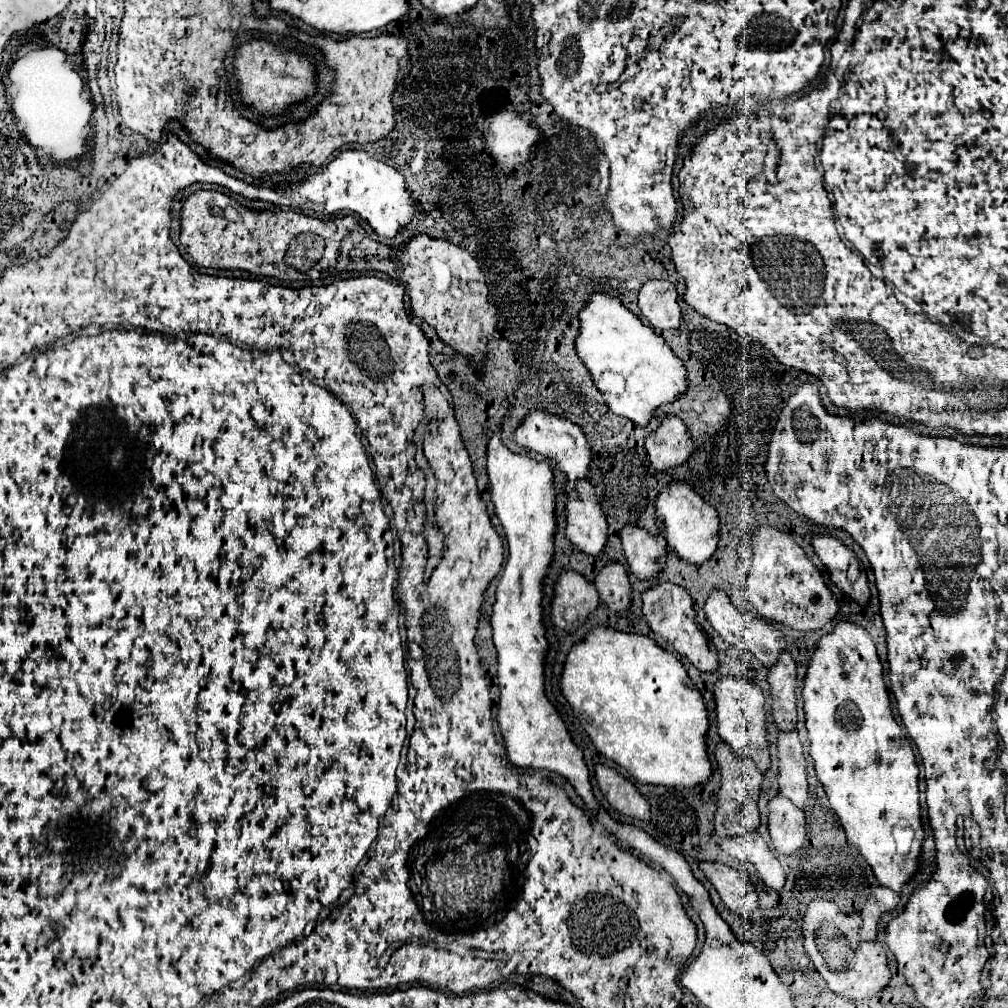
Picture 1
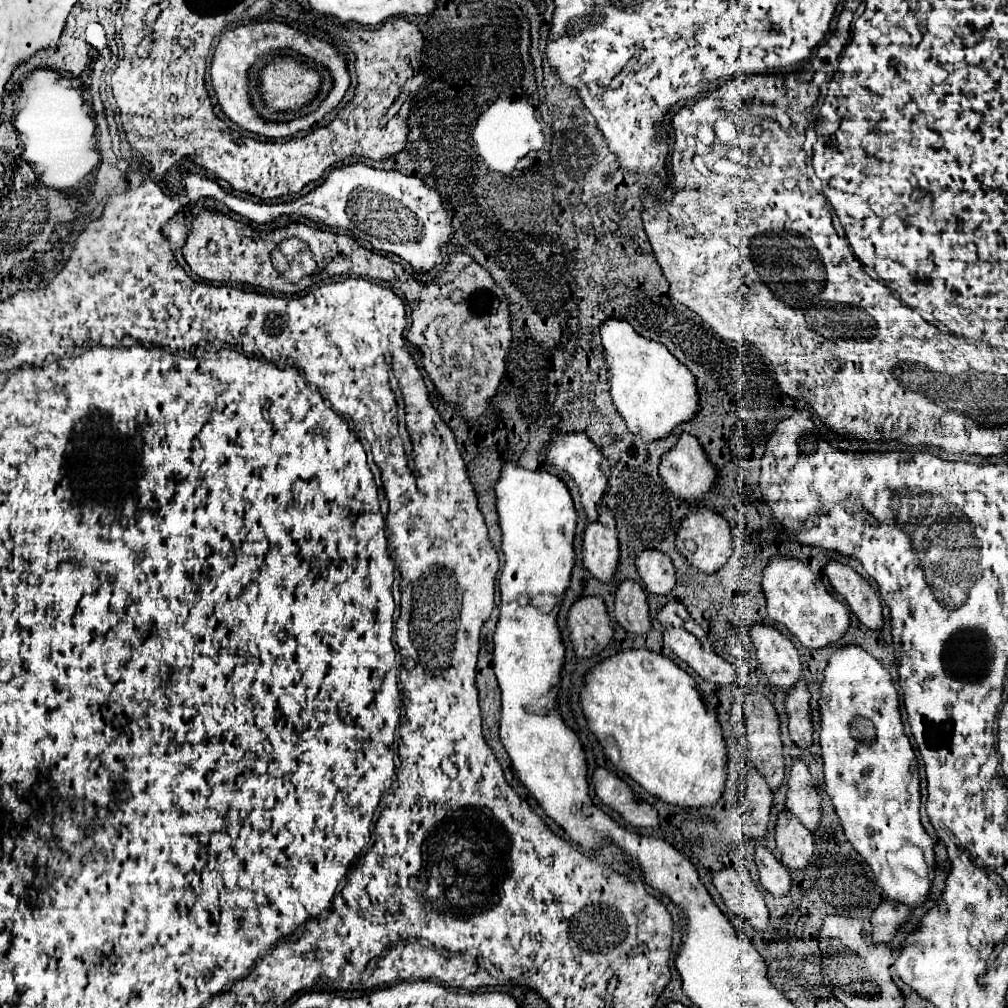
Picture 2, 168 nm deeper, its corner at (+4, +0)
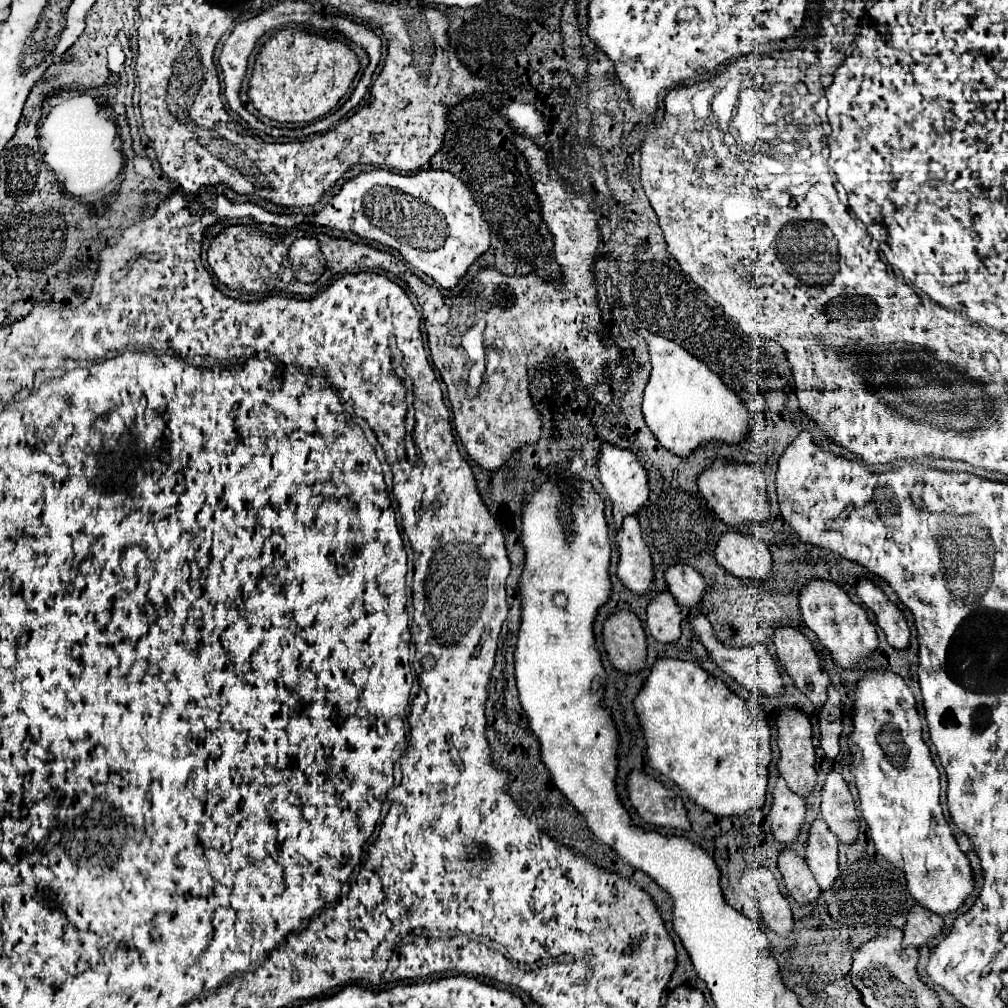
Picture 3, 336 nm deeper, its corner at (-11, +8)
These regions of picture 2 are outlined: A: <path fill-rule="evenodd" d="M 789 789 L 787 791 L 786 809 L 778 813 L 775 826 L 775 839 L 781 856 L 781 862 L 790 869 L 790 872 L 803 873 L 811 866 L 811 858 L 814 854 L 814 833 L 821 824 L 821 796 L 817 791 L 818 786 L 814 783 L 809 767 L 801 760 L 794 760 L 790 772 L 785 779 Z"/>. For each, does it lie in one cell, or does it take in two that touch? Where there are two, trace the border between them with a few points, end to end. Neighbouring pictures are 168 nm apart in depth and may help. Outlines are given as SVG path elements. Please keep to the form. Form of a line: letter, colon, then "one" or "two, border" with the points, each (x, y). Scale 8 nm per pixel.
A: two, border (785, 809), (799, 821), (813, 834)

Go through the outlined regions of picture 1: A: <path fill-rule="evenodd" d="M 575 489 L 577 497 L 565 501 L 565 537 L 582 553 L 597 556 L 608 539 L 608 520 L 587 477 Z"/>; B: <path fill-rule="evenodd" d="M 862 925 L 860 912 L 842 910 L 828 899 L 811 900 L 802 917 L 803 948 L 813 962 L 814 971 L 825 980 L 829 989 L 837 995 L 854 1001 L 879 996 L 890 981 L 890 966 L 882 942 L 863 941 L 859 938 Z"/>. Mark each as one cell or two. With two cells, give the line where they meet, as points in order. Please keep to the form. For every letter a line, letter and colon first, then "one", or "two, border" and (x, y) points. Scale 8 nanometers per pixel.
A: one
B: one

